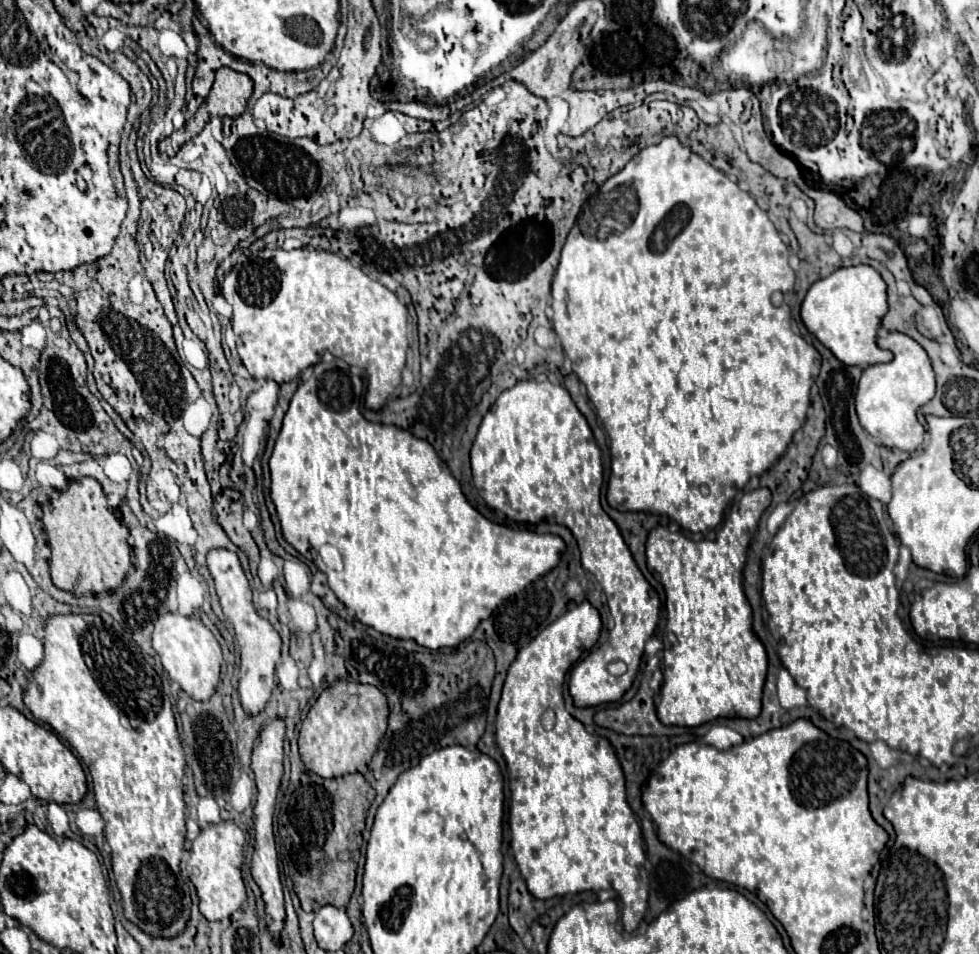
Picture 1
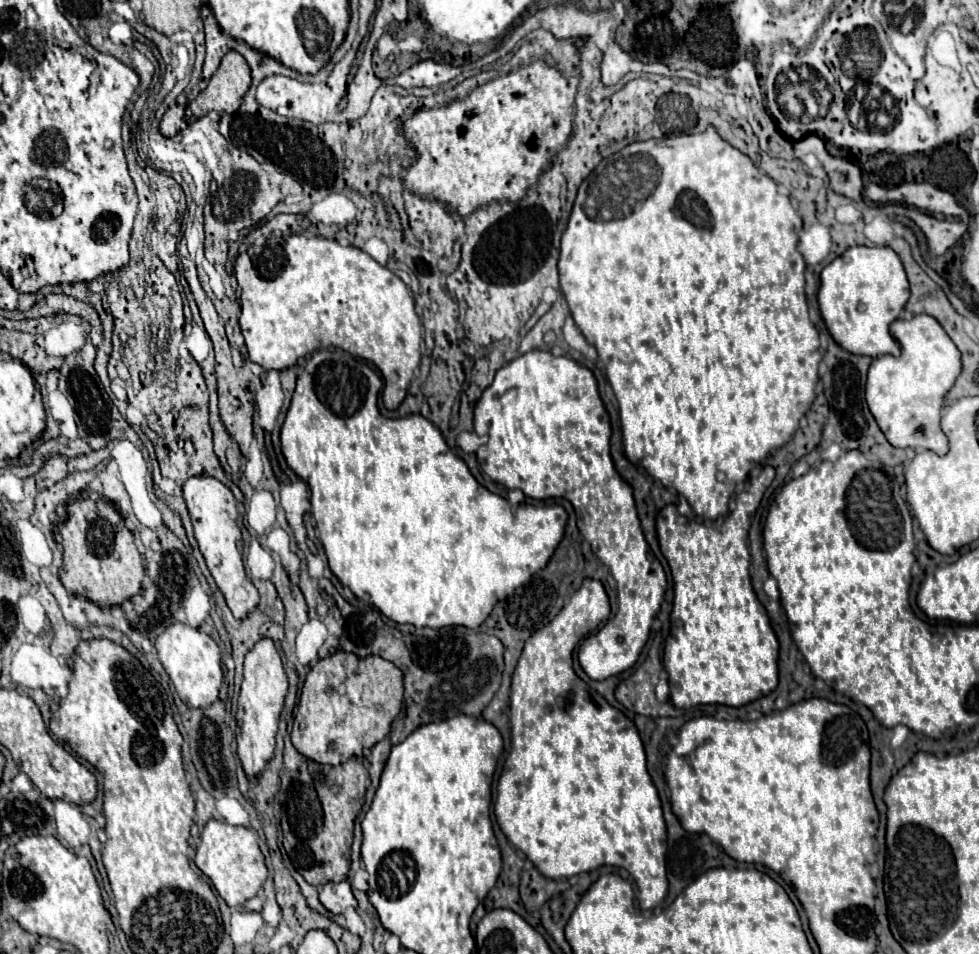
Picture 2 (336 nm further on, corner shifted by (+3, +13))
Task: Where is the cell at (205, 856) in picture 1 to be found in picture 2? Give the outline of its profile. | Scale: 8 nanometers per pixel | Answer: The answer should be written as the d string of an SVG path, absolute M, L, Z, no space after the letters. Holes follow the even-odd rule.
M210 820L204 826L194 862L212 880L216 892L224 898L228 906L240 906L248 898L256 896L268 876L264 856L258 848L258 834L252 828L232 826L220 820Z

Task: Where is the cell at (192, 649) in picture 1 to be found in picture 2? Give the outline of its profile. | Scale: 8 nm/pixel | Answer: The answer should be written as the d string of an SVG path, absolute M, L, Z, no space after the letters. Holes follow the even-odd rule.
M174 622L156 638L156 650L182 702L192 708L204 708L218 698L222 686L220 648L206 632L182 622Z

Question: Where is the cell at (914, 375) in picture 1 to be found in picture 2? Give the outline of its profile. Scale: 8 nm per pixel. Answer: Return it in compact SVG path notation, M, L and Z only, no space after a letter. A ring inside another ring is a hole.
M918 314L910 320L898 318L890 324L890 332L900 342L902 354L898 358L876 356L872 360L866 380L866 404L892 446L924 448L944 456L948 438L940 428L940 412L946 392L960 374L960 352L936 318L928 314Z

